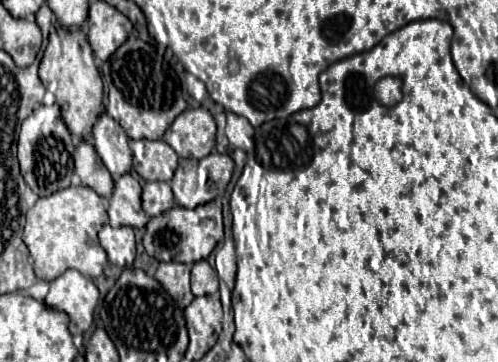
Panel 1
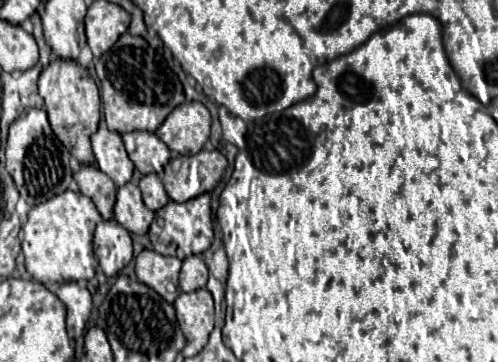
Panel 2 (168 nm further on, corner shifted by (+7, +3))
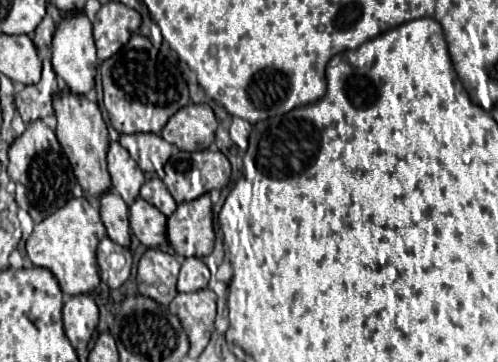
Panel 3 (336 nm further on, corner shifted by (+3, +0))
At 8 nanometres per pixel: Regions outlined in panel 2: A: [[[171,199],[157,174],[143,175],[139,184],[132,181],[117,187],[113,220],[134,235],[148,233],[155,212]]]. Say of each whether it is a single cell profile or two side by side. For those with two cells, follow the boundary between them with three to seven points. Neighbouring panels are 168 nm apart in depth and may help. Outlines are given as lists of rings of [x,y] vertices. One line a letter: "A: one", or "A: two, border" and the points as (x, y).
A: two, border (138, 184), (143, 203), (154, 212)

